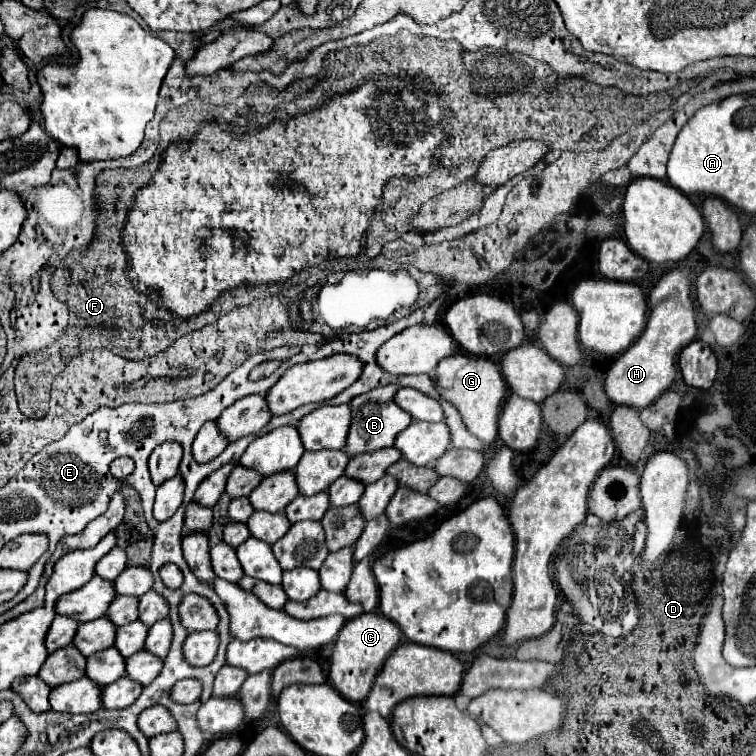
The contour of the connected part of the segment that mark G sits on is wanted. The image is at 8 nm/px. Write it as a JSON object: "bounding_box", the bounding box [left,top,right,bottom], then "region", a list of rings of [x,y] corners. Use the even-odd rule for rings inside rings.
{"bounding_box":[434,354,508,444],"region":[[[454,354],[438,364],[434,380],[438,384],[438,390],[442,390],[442,396],[458,408],[466,428],[478,438],[482,438],[486,444],[494,442],[498,434],[498,414],[508,394],[508,384],[500,368],[494,362],[480,356]]]}

